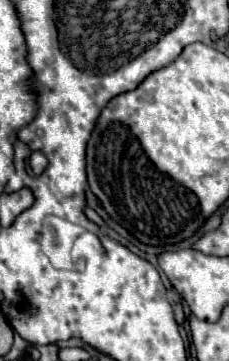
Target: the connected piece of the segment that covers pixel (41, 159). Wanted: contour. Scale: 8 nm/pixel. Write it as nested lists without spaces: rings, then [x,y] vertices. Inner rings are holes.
[[[33,152],[29,158],[29,164],[31,164],[31,170],[35,172],[35,176],[41,176],[47,166],[47,158],[41,152]]]

